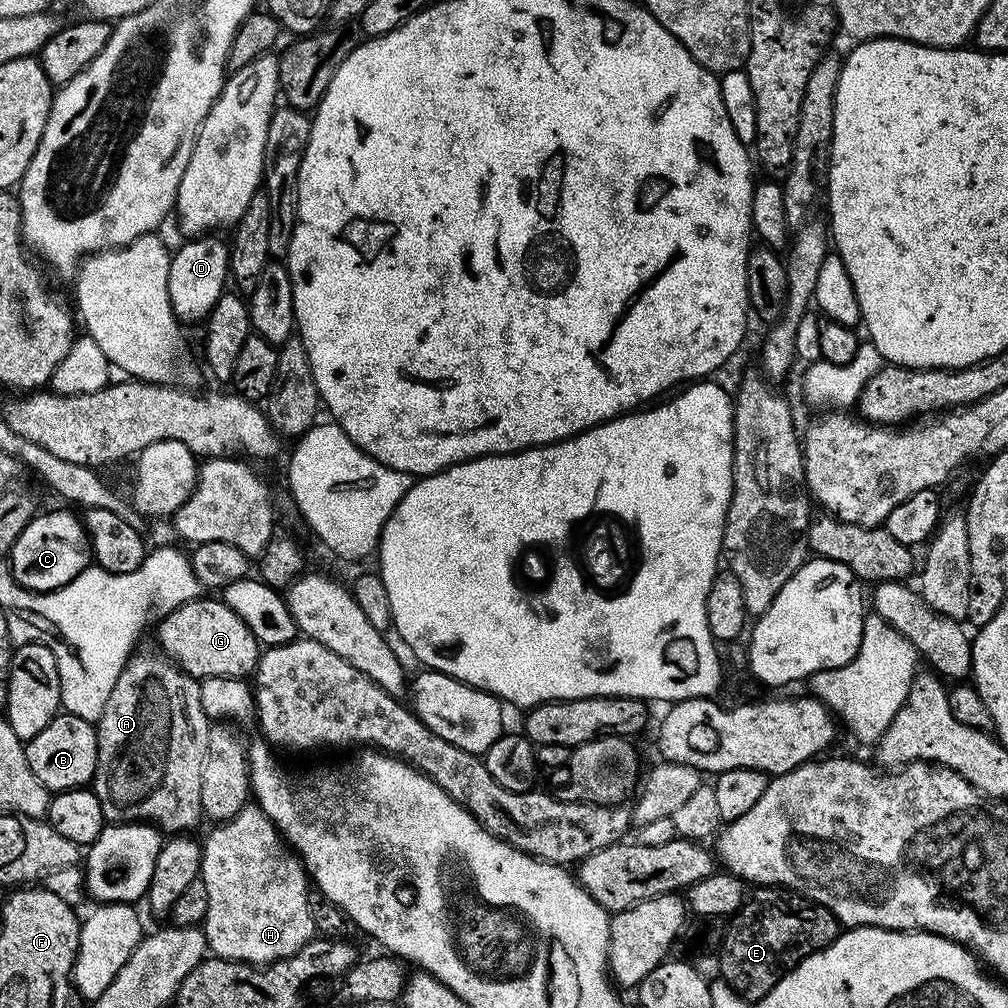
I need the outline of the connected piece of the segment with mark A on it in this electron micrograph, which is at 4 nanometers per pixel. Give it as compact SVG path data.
M163 654L133 655L124 665L118 682L95 725L98 738L98 766L90 785L102 806L105 821L113 824L147 822L164 834L188 834L202 821L202 765L210 717L202 706L201 681L182 671L175 660Z

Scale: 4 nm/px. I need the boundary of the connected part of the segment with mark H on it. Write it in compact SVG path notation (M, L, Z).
M249 806L234 818L217 823L208 837L203 837L198 879L206 882L210 906L202 925L213 957L242 964L263 966L302 950L317 935L316 923L308 905L310 877L299 856L282 839L271 818L259 806Z

